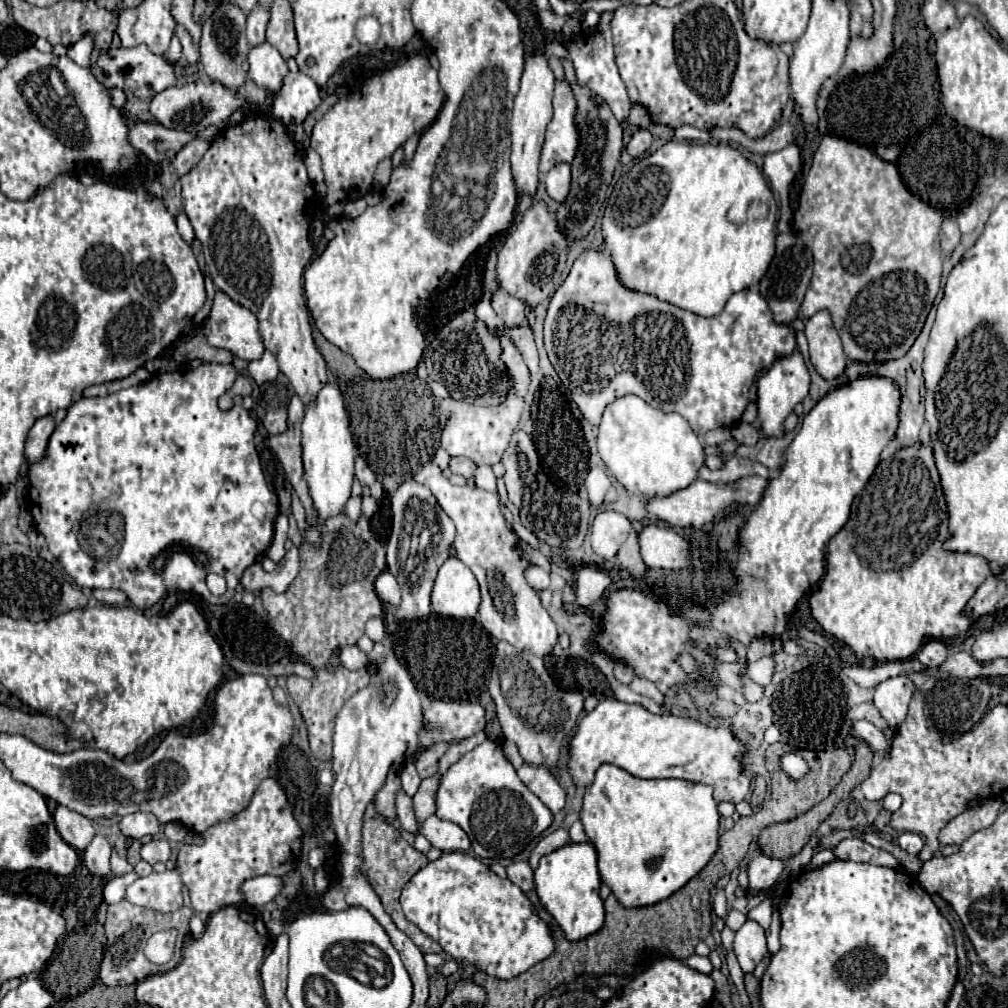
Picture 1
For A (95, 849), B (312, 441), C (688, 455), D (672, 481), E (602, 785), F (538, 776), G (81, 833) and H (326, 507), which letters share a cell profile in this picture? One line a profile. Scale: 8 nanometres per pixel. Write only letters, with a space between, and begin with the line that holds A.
A
B H
C D
E
F
G

